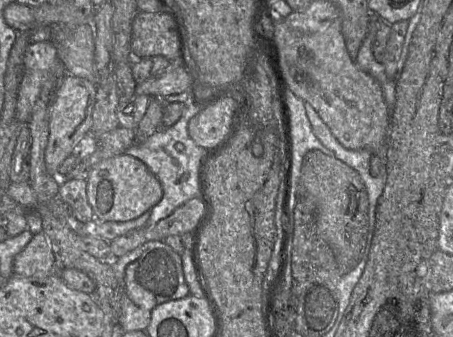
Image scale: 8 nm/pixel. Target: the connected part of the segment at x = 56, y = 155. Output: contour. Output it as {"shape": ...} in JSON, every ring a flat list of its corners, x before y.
{"shape":[[69,73,61,80,49,107,49,137,45,150,45,164,49,174,57,176,57,169,61,163,72,154,78,141,91,132,95,97,94,82]]}

